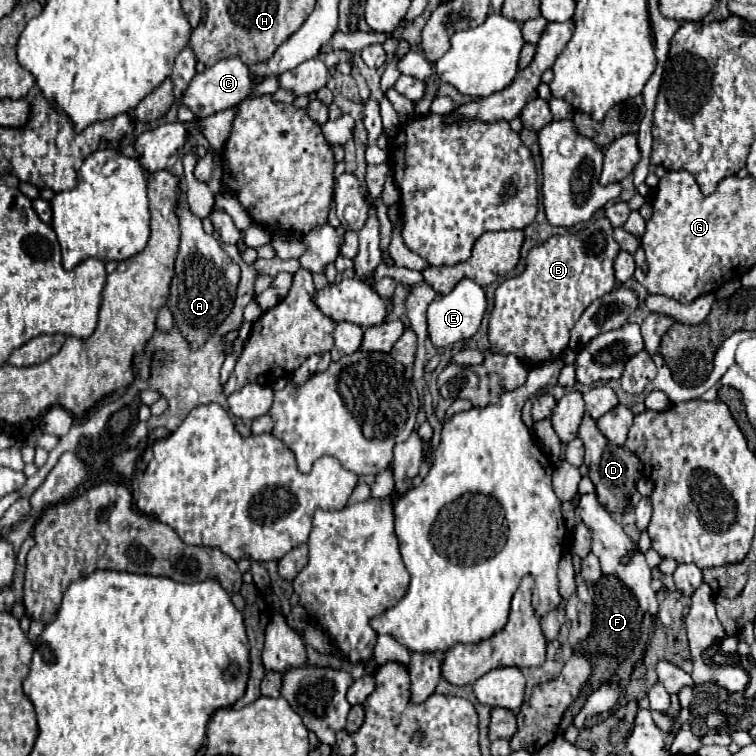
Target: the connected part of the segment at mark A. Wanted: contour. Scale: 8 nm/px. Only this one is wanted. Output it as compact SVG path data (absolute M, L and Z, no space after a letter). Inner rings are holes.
M184 204L178 206L180 216L180 252L176 258L176 274L170 286L168 308L174 316L174 324L192 350L200 348L208 338L214 336L216 328L228 318L236 286L240 280L240 266L220 248L214 236L208 236L202 228L202 220L196 218Z

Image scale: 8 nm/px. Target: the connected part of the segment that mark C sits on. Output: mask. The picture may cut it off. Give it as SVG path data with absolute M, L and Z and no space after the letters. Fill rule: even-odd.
M226 58L226 60L220 60L214 66L206 68L202 74L196 74L192 78L192 82L188 84L188 88L184 90L180 102L186 108L190 108L196 116L206 118L206 116L222 112L230 106L240 104L252 92L252 88L254 88L254 82L248 72L248 66L240 58Z

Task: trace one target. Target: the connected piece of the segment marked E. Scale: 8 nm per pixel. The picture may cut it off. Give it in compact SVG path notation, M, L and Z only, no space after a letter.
M464 278L456 284L456 288L450 294L440 294L430 306L428 306L428 334L434 346L444 348L448 344L454 344L458 340L466 340L480 328L480 322L486 314L488 300L484 294L484 288L478 286L474 280Z

